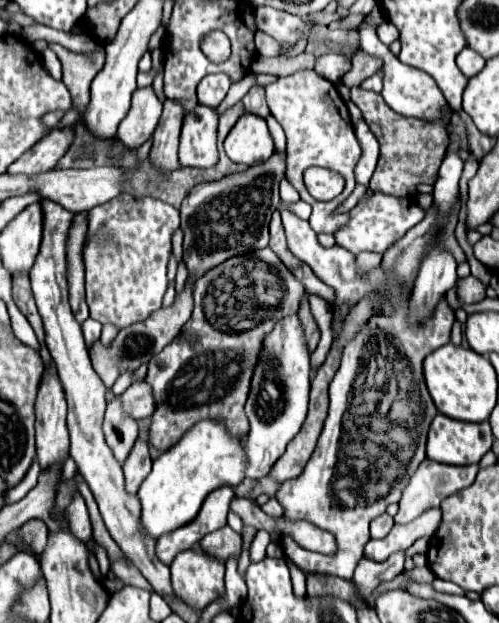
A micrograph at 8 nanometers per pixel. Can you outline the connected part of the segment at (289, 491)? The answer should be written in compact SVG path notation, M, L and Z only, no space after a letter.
M280 208L280 214L290 252L310 264L314 274L336 290L334 308L344 302L358 304L365 296L376 292L379 293L376 300L386 298L396 310L388 318L376 316L368 320L364 330L346 344L342 364L330 384L330 414L324 422L316 450L304 472L294 480L286 480L276 494L286 510L286 518L318 524L318 528L332 532L338 542L338 552L324 556L300 548L294 540L284 536L284 554L306 572L334 574L350 580L358 560L364 556L362 548L370 540L370 520L380 516L388 504L400 500L402 488L406 488L410 476L426 458L426 434L438 410L426 390L422 362L430 352L450 342L454 312L448 308L446 300L442 300L434 316L414 328L414 324L406 320L408 298L404 298L396 279L391 278L388 283L380 266L367 276L361 276L356 270L354 254L340 246L320 246L308 220L300 220L292 210Z

